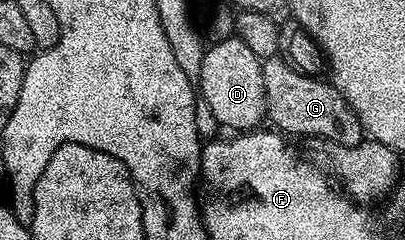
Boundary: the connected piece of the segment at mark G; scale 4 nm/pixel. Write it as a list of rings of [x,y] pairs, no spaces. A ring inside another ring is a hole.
[[[281,57],[264,60],[261,68],[263,89],[267,93],[267,119],[276,130],[289,137],[306,135],[309,139],[326,139],[329,145],[338,147],[354,147],[366,138],[366,128],[341,90],[328,78],[299,73]]]

